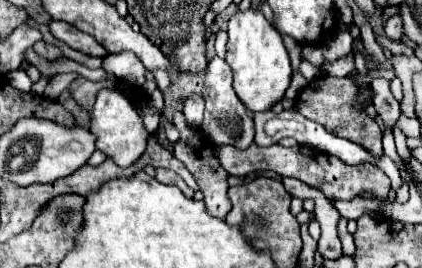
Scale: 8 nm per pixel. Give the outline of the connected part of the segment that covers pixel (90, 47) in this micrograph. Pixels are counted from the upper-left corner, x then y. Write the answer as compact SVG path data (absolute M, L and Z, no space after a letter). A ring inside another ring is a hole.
M51 20L51 22L49 22L49 30L51 30L51 34L53 34L57 40L65 42L67 46L71 46L71 48L83 52L83 54L101 56L101 58L107 56L107 54L105 54L105 48L103 48L101 44L97 44L89 34L77 30L77 28L71 26L71 24L65 24L65 22L61 22L61 20Z

